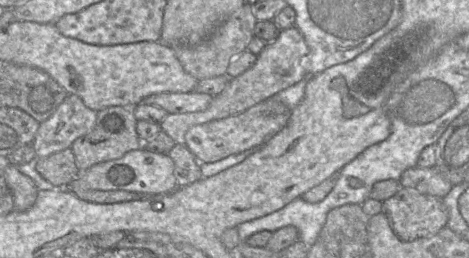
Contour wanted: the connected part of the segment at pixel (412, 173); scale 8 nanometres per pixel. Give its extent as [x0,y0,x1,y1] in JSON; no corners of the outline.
[399,166,452,199]

